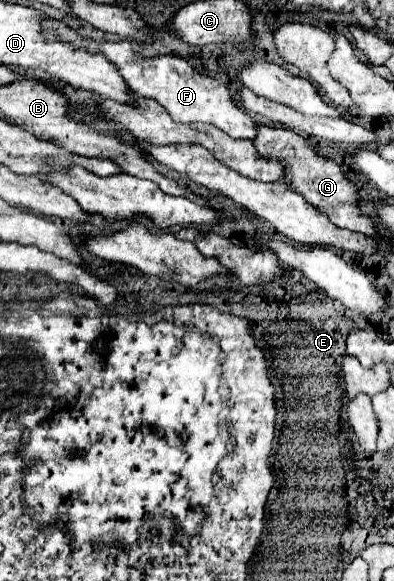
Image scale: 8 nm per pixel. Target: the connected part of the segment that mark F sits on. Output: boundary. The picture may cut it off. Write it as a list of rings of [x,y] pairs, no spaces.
[[[45,17],[45,29],[49,39],[59,37],[63,41],[69,41],[77,47],[85,47],[89,53],[103,53],[109,61],[113,61],[121,75],[125,77],[125,81],[129,83],[129,87],[139,93],[141,97],[147,99],[155,99],[159,105],[163,105],[167,109],[167,113],[173,117],[173,121],[177,123],[209,123],[219,127],[221,131],[225,131],[229,137],[235,139],[255,139],[257,137],[257,123],[243,111],[237,107],[237,103],[233,101],[229,89],[211,79],[201,75],[189,61],[175,57],[175,55],[163,55],[163,57],[155,57],[155,59],[141,59],[137,53],[131,51],[131,43],[129,41],[91,41],[85,39],[81,35],[77,35],[73,29],[65,27],[65,23],[55,21],[55,19],[47,19]]]

